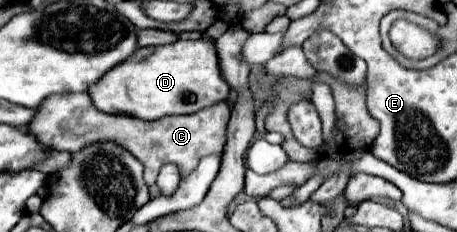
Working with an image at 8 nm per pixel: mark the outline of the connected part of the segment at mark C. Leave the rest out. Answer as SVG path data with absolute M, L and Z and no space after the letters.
M87 92L59 94L43 100L43 106L35 110L35 122L25 126L27 134L35 134L43 146L55 146L55 150L77 152L91 142L115 142L127 148L139 162L145 166L145 182L151 186L157 180L159 168L167 162L173 162L181 168L185 178L203 156L221 154L227 140L227 122L229 122L229 104L217 102L209 108L203 108L189 116L163 116L153 122L145 122L133 116L111 116L95 110Z

